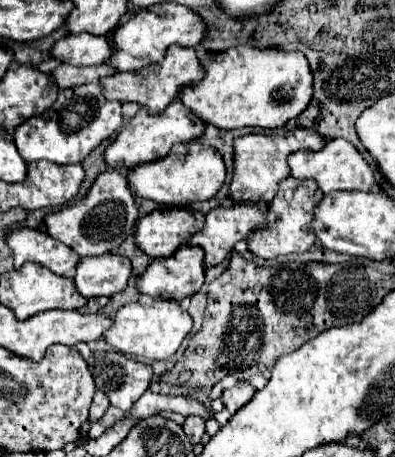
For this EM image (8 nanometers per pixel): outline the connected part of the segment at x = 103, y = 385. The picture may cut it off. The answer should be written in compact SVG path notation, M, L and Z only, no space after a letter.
M92 352L88 360L96 388L106 392L112 406L128 412L130 406L150 388L152 368L118 352Z

